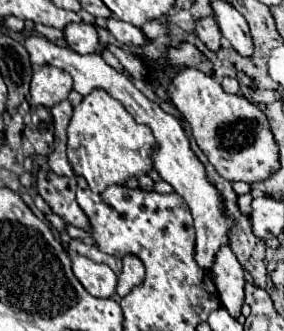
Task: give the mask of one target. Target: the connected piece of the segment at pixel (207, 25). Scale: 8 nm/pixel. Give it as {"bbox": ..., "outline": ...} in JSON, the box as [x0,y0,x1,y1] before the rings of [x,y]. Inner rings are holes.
{"bbox":[196,17,220,51],"outline":[[[204,17],[196,23],[196,35],[200,37],[200,41],[210,49],[210,51],[218,51],[220,49],[220,27],[216,23],[214,17]]]}

